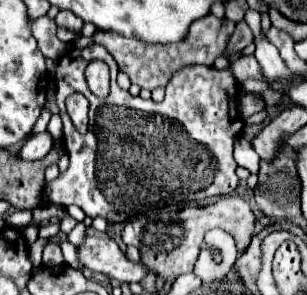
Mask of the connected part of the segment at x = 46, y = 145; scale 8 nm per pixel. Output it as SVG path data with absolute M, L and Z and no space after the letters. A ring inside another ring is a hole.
M39 132L39 134L31 134L25 144L21 146L19 156L23 156L25 160L41 160L45 158L45 154L53 148L53 138L49 132Z

